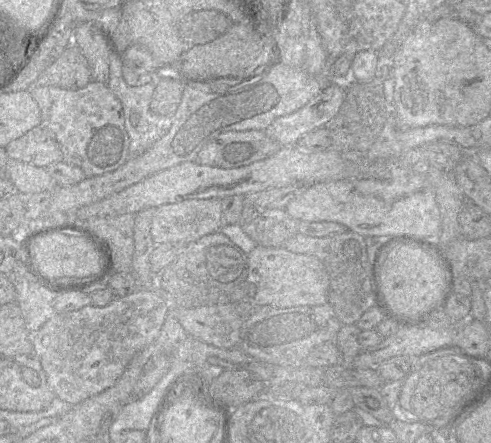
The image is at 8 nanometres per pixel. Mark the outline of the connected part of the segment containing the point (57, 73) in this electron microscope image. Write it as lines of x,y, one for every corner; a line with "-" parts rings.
70,44
39,76
35,86
56,86
77,90
91,81
91,69
81,50

